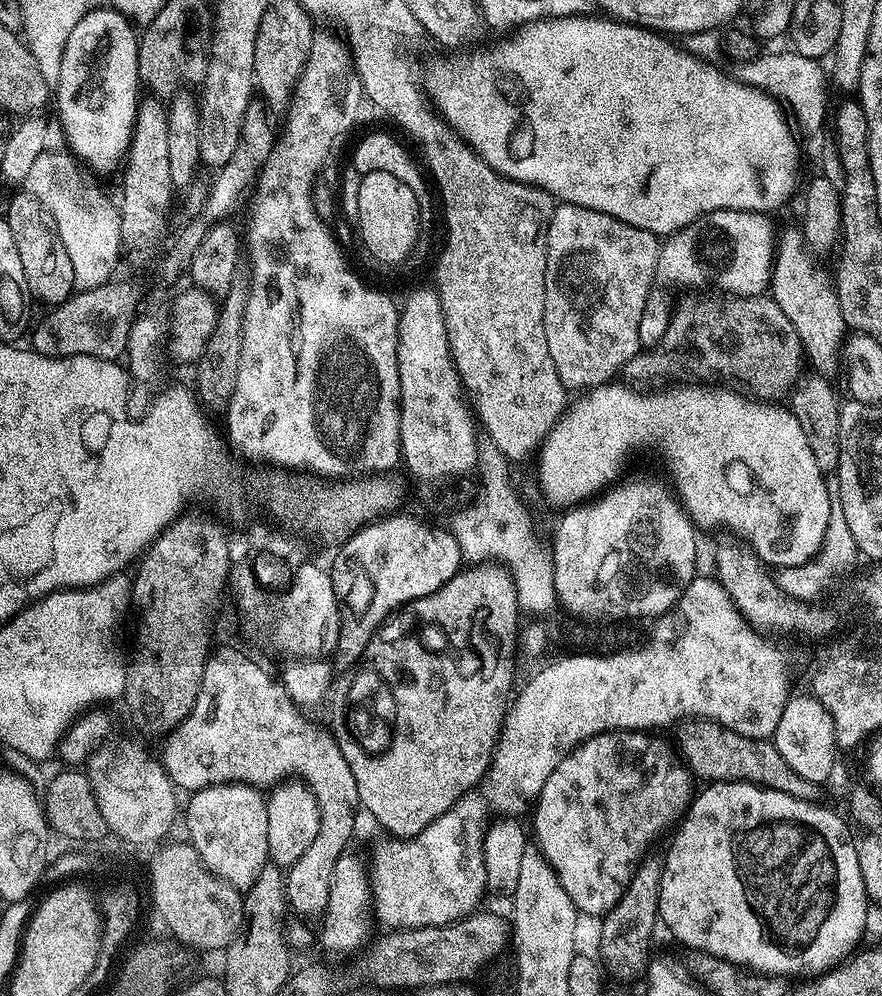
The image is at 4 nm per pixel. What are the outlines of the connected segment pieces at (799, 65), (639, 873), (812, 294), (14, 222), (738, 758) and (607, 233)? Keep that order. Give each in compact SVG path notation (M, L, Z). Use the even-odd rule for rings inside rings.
M787 50L788 52L772 52L755 56L753 60L745 60L735 65L734 71L735 79L742 84L749 84L751 88L756 88L757 91L764 95L771 97L772 100L779 102L790 113L791 119L794 121L795 127L800 128L804 132L820 132L824 128L824 119L829 119L830 104L828 108L828 98L824 90L824 76L826 80L826 72L820 69L822 66L820 60L811 60L802 54L798 54L794 50Z
M645 855L636 866L622 898L603 916L600 924L600 954L603 967L622 980L643 977L650 963L648 947L652 944L652 931L658 928L660 915L660 887L662 886L663 859L659 855Z
M799 227L779 233L776 252L772 257L770 299L790 318L790 326L798 330L803 355L813 364L815 371L832 378L841 371L842 345L846 339L846 325L842 306L838 302L833 277L812 257L813 249Z
M17 192L17 196L8 204L6 219L14 233L14 242L18 242L18 258L22 258L22 270L26 270L28 290L37 301L41 300L47 306L63 304L78 288L73 253L58 234L56 220L46 206L29 192Z
M699 718L683 721L676 730L676 744L680 747L681 756L679 759L693 777L700 779L701 776L704 782L742 780L746 784L758 784L761 788L790 794L799 800L817 799L817 784L806 782L802 774L794 774L794 769L787 764L786 758L782 758L782 754L778 754L776 745L771 739L746 738L742 734L734 734L734 730L718 722Z
M559 203L552 215L550 230L547 236L547 268L546 268L546 342L549 343L550 358L554 361L555 369L558 370L559 378L562 384L570 392L582 392L591 390L595 387L601 387L609 383L608 380L612 375L619 373L626 362L630 362L630 358L634 358L641 351L640 339L638 338L638 322L642 322L642 310L646 306L646 302L650 298L648 287L652 284L652 279L657 275L655 268L640 268L640 264L636 264L636 268L632 268L632 256L624 256L624 252L660 252L661 241L654 234L650 234L646 230L638 230L638 226L630 226L626 222L616 224L618 218L611 218L610 214L602 214L596 211L596 216L592 216L594 210L588 209L584 212L584 207L577 204ZM612 240L620 240L620 244L624 244L624 240L628 240L628 244L632 244L632 240L636 240L636 244L640 244L640 248L608 248L608 244L612 244Z

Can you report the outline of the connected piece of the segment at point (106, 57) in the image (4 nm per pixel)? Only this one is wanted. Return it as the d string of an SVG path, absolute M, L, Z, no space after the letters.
M109 6L88 12L86 18L82 18L78 26L74 26L66 42L58 85L60 91L58 116L64 125L67 147L81 161L89 160L96 168L108 168L116 159L119 161L127 153L128 145L132 142L132 129L136 126L138 115L136 87L141 87L142 84L138 70L139 49L138 32L132 21Z

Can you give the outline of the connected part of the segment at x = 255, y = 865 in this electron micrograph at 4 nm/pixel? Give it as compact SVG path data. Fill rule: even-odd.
M215 784L213 788L191 793L187 799L187 839L198 850L204 864L234 887L249 888L270 863L265 793L251 784Z

